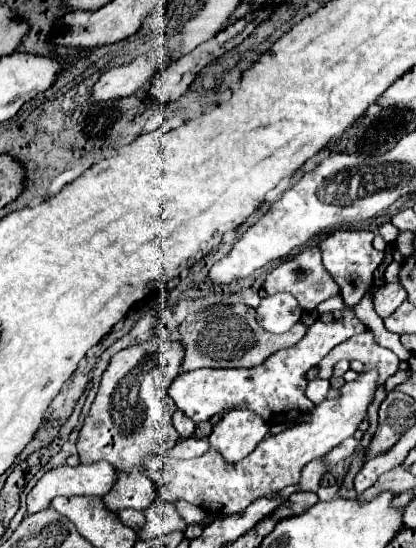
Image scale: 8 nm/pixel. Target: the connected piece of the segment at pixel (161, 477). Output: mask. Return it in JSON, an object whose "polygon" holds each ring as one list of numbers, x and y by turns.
{"polygon":[[374,371,360,373,356,381,346,383,340,389,336,401,322,401,310,413,312,419,296,423,282,433,268,435,260,445,242,461,228,463,216,449,208,449,204,455,194,459,174,459,168,455,148,455,142,461,142,473,152,479,158,497,166,503,186,501,202,507,210,515,234,515,244,511,252,501,260,497,276,495,288,485,296,485,300,471,306,463,326,455,332,447,348,439,366,417,366,409,374,397]]}

